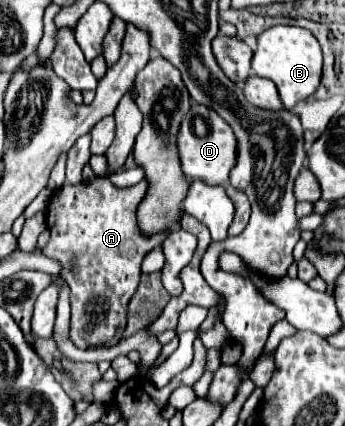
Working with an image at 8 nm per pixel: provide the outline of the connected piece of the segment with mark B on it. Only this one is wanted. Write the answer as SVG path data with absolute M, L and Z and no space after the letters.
M276 25L266 29L258 37L258 47L252 57L252 73L258 77L268 77L276 83L280 99L286 111L294 111L300 101L310 99L320 85L322 77L322 51L316 37L302 27L294 25Z

